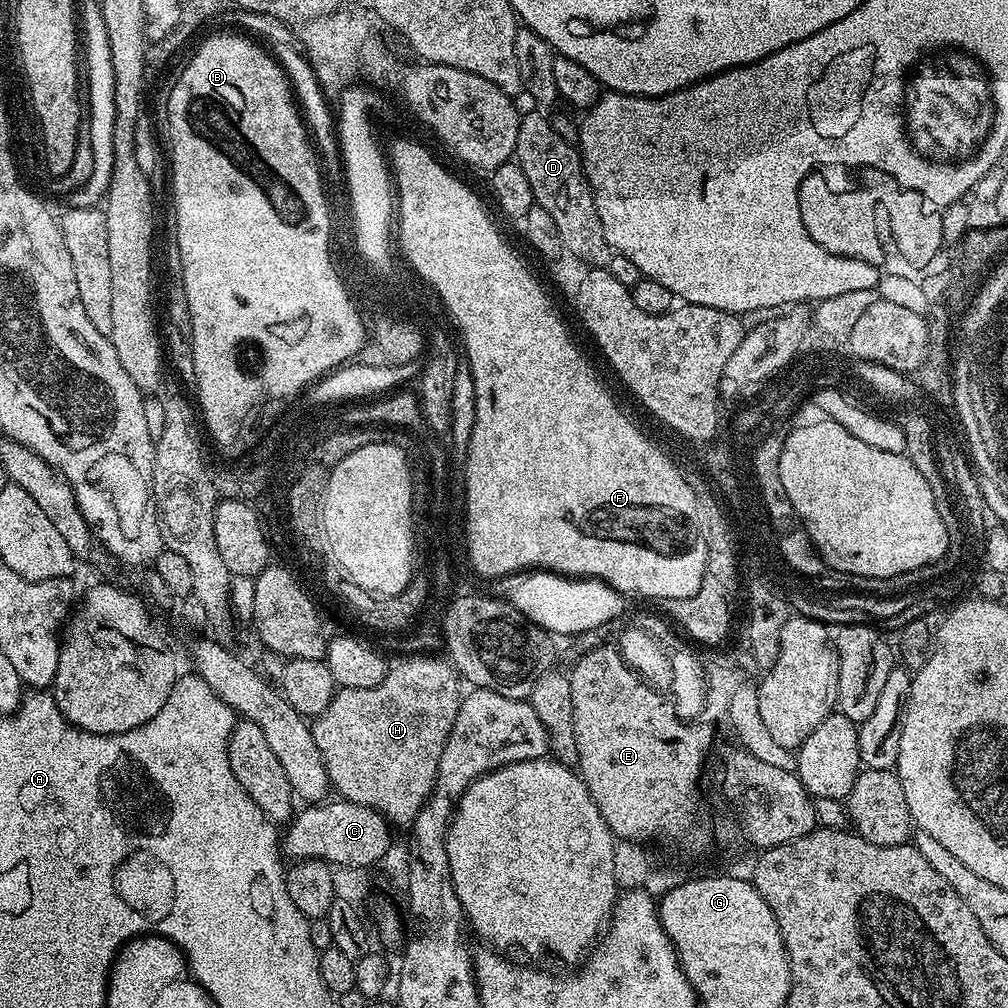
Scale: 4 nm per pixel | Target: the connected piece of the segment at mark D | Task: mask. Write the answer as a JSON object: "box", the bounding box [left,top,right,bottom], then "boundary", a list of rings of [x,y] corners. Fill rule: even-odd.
{"box":[514,111,614,268],"boundary":[[[526,111],[521,115],[514,160],[520,165],[522,174],[526,174],[526,182],[530,182],[535,207],[544,208],[546,214],[554,218],[554,226],[558,226],[558,234],[564,243],[564,252],[577,256],[584,266],[607,268],[614,253],[604,237],[579,151],[566,142],[558,130],[554,130],[547,115]]]}

